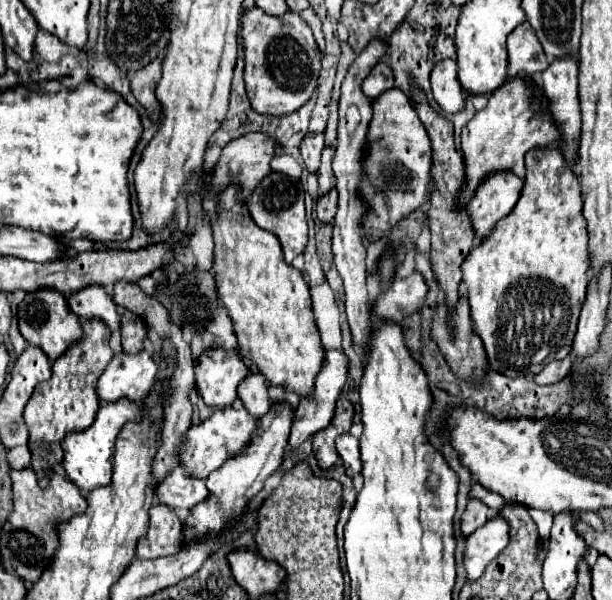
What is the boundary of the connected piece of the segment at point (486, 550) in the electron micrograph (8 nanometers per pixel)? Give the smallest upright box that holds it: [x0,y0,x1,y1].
[463,516,509,582]

